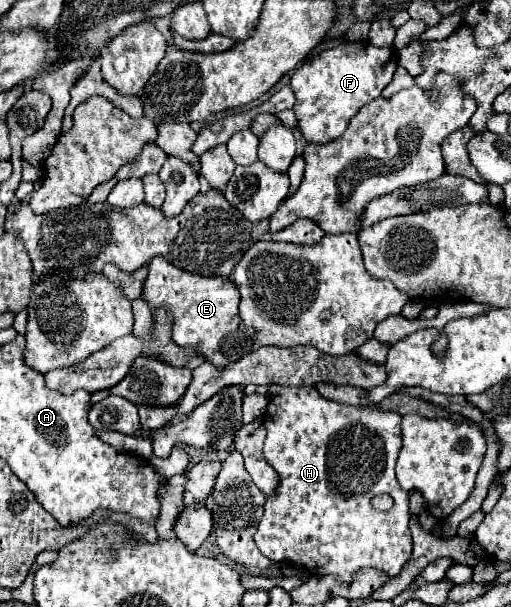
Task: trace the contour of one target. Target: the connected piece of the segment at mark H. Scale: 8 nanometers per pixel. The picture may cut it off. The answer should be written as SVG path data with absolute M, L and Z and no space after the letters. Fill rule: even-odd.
M271 385L269 387L269 407L267 407L267 415L263 419L265 427L267 427L267 439L265 439L265 459L269 461L269 465L277 471L279 475L279 485L275 489L273 495L267 497L265 503L265 513L263 519L255 531L255 543L259 547L259 551L271 559L271 561L287 561L293 565L301 565L301 569L305 569L307 573L311 571L313 575L333 575L341 585L349 585L353 581L353 575L363 569L363 567L373 567L389 577L399 575L401 567L407 563L407 559L411 557L411 531L409 531L409 501L407 501L407 491L403 491L395 479L395 461L397 461L397 453L401 449L401 415L395 411L387 411L381 407L361 407L361 405L341 405L337 401L329 401L325 397L321 397L317 393L315 387L279 387L279 385ZM379 493L387 493L393 497L393 507L389 511L375 511L371 507L371 499L373 495Z

